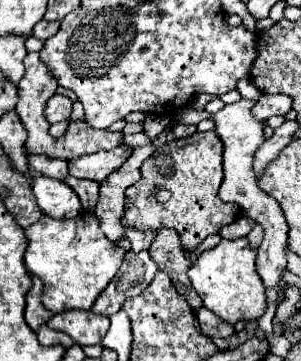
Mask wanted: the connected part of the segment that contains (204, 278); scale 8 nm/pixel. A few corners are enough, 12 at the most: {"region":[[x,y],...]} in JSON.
{"region":[[220,240],[188,276],[202,304],[224,322],[266,310],[256,250]]}

